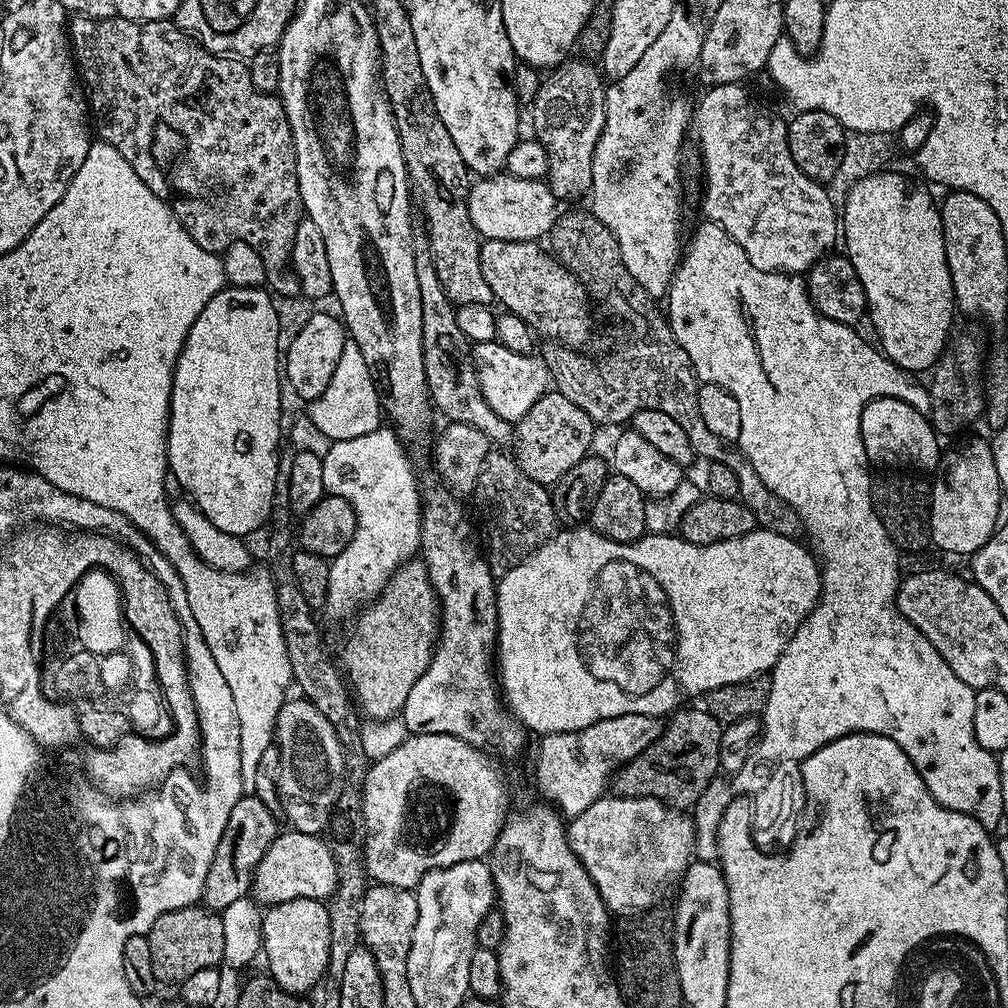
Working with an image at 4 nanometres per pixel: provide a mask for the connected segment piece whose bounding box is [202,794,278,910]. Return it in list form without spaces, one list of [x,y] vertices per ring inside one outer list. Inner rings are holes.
[[[245,794],[230,810],[230,818],[226,818],[226,830],[222,830],[222,842],[218,842],[218,850],[214,850],[214,862],[210,862],[210,870],[206,870],[204,883],[203,907],[209,910],[223,910],[233,902],[245,899],[249,895],[252,884],[252,871],[262,862],[262,854],[274,842],[278,834],[277,817],[255,794]]]

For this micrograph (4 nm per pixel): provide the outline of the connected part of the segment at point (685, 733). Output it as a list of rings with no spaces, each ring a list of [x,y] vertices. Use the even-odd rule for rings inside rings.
[[[688,706],[667,721],[664,732],[642,754],[625,764],[614,784],[621,796],[653,796],[676,810],[688,807],[708,788],[720,766],[722,726],[703,707]],[[696,707],[696,708],[692,708]],[[672,720],[672,721],[671,721]]]

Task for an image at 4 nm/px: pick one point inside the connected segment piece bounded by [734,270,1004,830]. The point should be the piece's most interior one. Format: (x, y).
(853, 665)

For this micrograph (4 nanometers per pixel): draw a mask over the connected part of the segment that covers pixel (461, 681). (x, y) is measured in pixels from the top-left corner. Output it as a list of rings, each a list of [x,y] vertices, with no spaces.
[[[425,487],[422,492],[418,556],[426,566],[432,589],[436,591],[436,599],[440,601],[440,631],[432,649],[430,666],[426,666],[426,674],[422,674],[418,682],[414,682],[414,690],[410,690],[404,703],[404,726],[413,736],[450,734],[454,738],[462,738],[462,742],[488,753],[493,758],[516,756],[524,748],[526,729],[506,711],[498,695],[498,680],[494,675],[497,581],[488,571],[488,561],[484,559],[481,545],[474,535],[473,521],[470,516],[468,521],[468,516],[460,505],[463,503],[447,488],[435,487]]]

